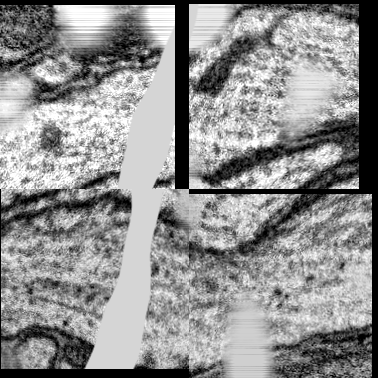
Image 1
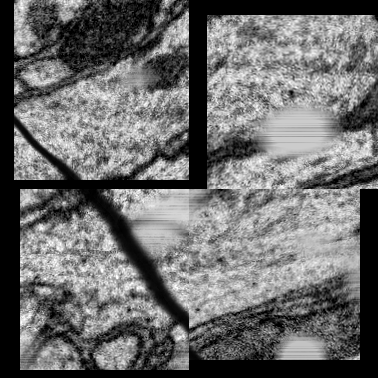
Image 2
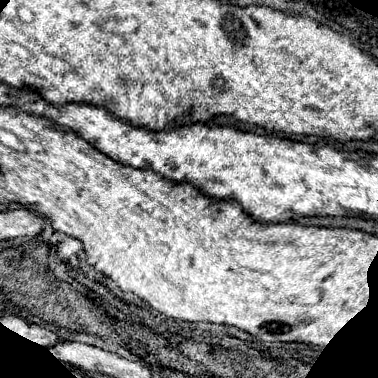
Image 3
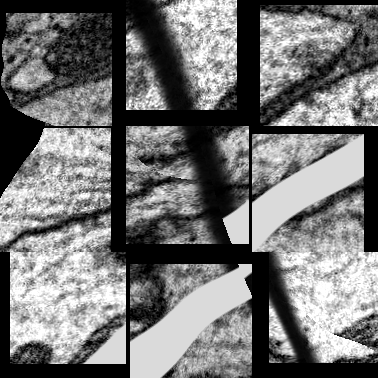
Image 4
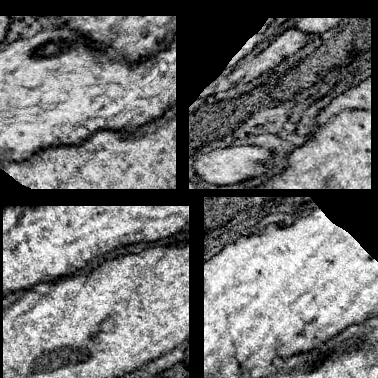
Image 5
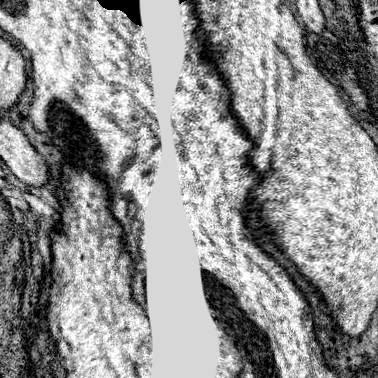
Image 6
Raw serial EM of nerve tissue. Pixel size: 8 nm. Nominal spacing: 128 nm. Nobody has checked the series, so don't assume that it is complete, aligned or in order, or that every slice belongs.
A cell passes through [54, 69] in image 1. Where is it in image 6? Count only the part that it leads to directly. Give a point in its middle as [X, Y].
[307, 6]

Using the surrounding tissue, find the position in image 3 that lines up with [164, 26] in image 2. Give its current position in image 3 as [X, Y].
[261, 9]

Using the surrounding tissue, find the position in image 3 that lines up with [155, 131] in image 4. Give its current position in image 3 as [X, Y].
[151, 76]

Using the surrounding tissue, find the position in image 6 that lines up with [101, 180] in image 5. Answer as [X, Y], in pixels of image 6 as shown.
[241, 26]

